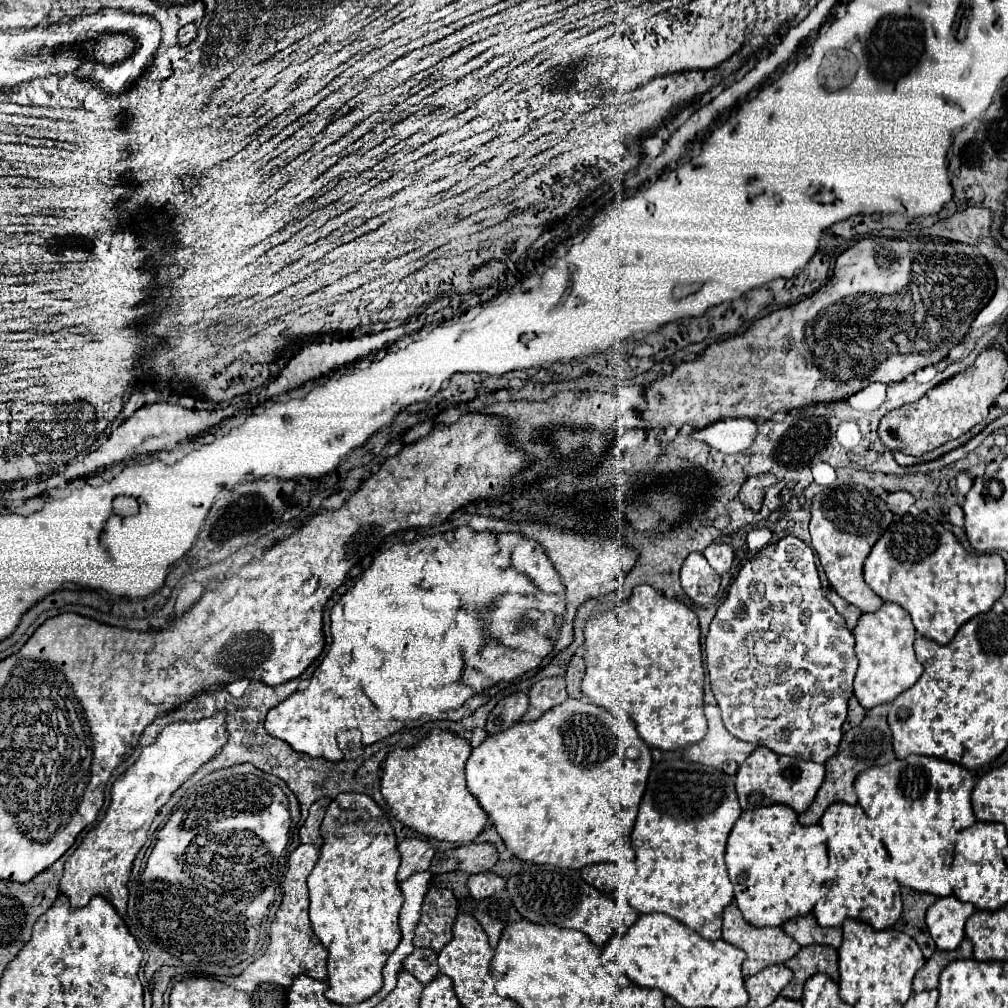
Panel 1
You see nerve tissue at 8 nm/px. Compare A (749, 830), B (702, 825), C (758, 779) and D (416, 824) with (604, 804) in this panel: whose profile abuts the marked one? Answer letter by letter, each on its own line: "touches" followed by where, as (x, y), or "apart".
A: apart
B: touches (638, 808)
C: apart
D: touches (470, 792)

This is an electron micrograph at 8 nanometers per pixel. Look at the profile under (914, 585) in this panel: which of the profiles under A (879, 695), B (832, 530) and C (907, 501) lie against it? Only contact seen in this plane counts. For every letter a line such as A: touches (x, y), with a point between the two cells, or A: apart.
A: touches (907, 612)
B: touches (867, 557)
C: touches (900, 515)

